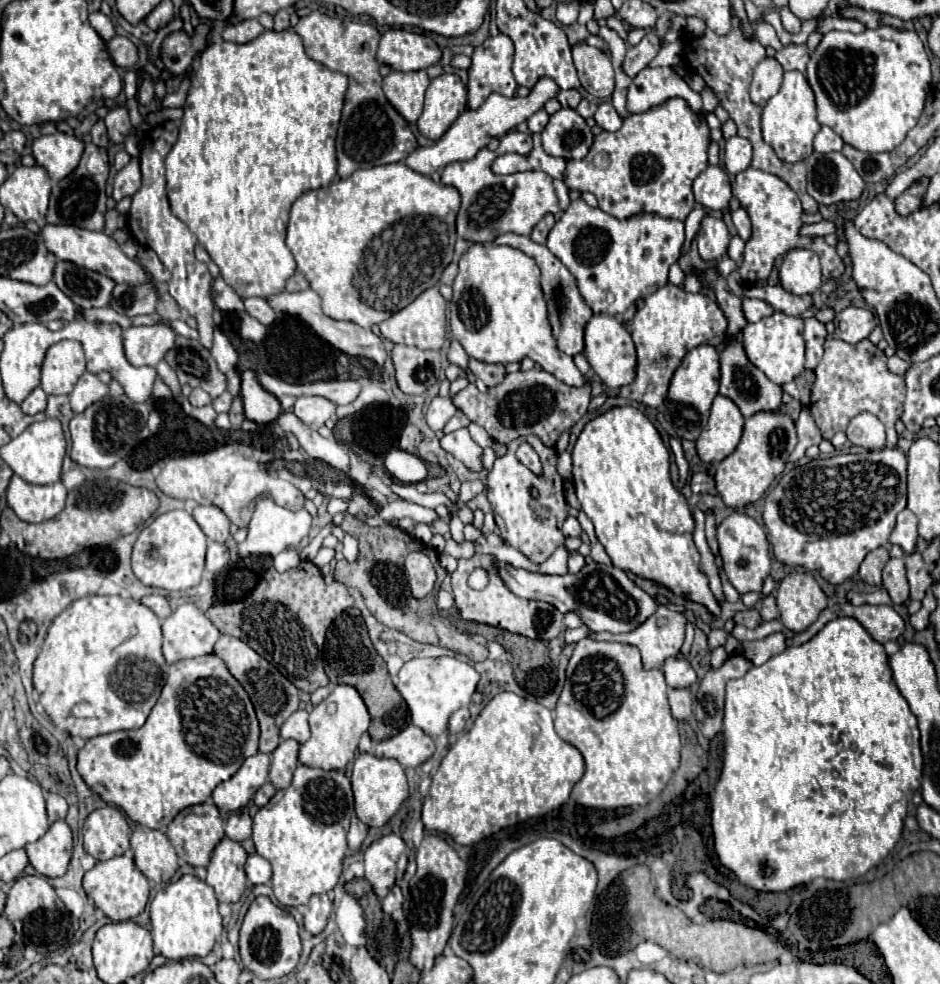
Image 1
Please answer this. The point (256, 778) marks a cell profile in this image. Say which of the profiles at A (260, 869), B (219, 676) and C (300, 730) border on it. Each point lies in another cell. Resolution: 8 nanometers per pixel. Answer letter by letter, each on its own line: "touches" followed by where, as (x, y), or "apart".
A: apart
B: touches (236, 772)
C: apart

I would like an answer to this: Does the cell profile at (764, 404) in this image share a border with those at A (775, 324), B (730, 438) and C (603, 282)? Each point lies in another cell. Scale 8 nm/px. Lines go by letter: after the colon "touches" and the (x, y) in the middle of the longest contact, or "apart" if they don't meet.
A: touches (755, 364)
B: touches (733, 402)
C: apart

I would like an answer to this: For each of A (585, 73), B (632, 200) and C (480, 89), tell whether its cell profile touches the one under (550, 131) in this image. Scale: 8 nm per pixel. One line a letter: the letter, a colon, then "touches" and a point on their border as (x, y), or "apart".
A: apart
B: touches (585, 155)
C: apart

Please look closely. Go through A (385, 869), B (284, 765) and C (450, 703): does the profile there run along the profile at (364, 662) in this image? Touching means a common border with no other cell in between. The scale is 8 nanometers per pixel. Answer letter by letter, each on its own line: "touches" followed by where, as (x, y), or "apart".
A: apart
B: apart
C: touches (402, 697)

